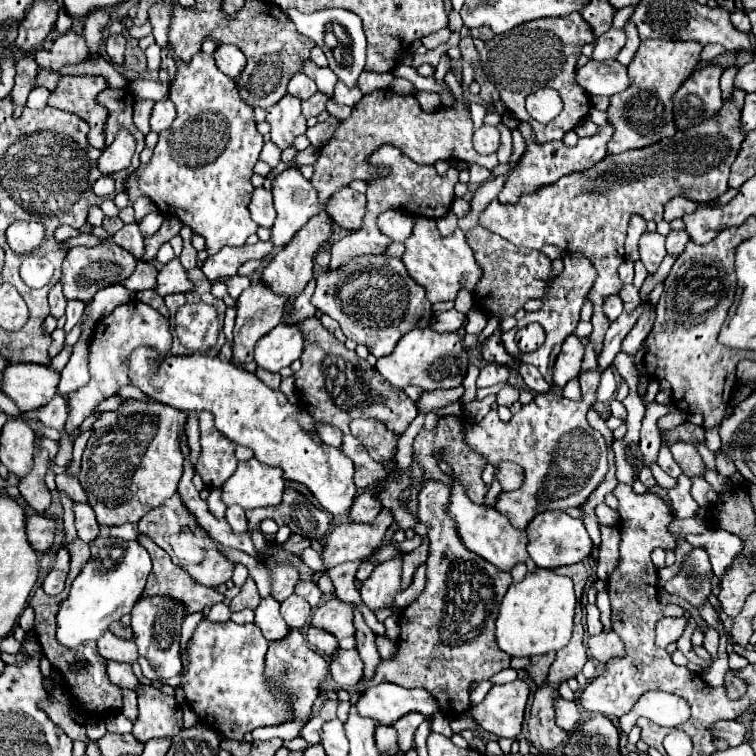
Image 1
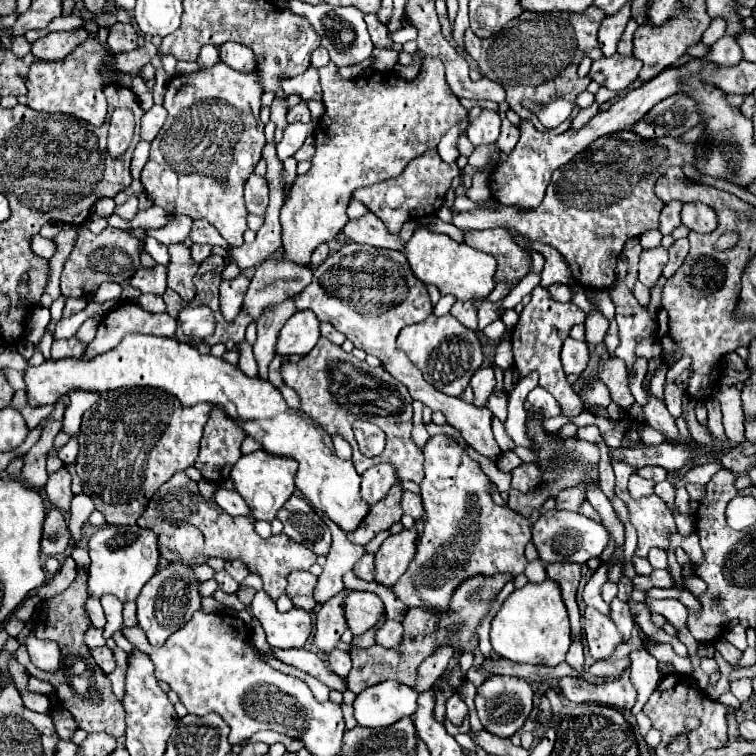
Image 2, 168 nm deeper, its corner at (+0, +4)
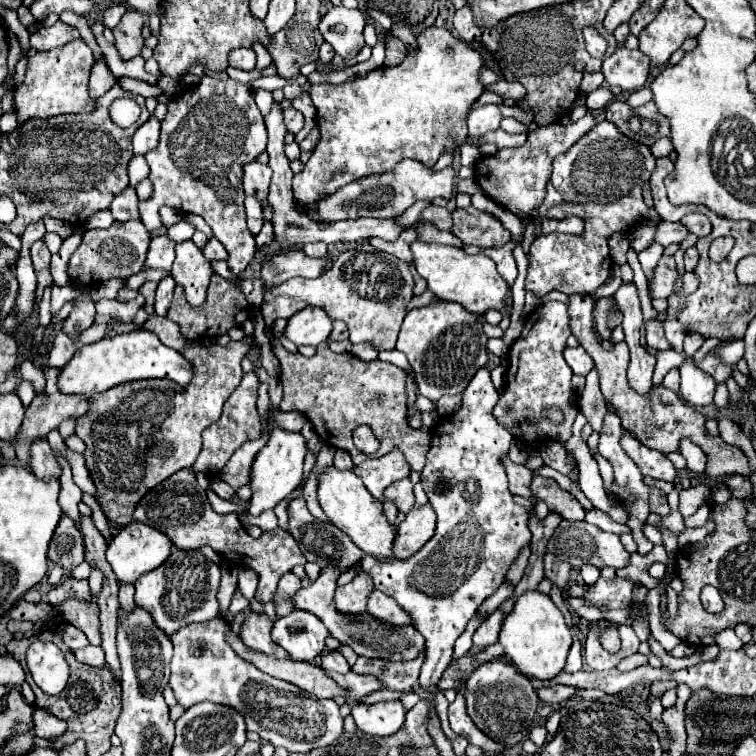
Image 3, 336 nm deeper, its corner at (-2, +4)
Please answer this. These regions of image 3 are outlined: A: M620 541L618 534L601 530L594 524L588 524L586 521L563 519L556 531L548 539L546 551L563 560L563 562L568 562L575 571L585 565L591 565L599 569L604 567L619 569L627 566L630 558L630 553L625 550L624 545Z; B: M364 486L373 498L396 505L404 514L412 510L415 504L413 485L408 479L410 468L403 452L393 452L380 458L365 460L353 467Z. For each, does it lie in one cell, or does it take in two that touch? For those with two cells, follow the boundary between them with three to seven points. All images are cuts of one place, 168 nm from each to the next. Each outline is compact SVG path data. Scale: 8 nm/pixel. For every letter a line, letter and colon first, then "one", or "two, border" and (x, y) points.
A: one
B: two, border (407, 477), (390, 483), (381, 493), (381, 498)

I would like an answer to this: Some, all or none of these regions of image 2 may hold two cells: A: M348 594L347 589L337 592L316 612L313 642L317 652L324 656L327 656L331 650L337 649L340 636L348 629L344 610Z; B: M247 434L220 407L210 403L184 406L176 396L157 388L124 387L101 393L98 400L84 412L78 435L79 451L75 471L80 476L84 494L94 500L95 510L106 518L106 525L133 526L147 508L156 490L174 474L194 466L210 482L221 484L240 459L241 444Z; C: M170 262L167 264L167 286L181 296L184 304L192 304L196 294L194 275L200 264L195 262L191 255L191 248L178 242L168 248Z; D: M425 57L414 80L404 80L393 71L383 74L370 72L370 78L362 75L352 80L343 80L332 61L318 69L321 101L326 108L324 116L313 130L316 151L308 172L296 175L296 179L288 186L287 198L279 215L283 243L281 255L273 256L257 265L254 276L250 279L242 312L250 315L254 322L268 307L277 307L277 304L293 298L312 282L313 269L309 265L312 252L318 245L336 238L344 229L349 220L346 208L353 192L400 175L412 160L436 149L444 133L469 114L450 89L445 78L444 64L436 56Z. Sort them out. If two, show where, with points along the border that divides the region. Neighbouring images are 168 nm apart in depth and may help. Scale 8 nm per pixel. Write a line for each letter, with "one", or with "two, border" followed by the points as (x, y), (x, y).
A: one
B: two, border (214, 408), (209, 412), (209, 416), (202, 428), (194, 465)
C: one
D: two, border (280, 255), (296, 263), (308, 265)

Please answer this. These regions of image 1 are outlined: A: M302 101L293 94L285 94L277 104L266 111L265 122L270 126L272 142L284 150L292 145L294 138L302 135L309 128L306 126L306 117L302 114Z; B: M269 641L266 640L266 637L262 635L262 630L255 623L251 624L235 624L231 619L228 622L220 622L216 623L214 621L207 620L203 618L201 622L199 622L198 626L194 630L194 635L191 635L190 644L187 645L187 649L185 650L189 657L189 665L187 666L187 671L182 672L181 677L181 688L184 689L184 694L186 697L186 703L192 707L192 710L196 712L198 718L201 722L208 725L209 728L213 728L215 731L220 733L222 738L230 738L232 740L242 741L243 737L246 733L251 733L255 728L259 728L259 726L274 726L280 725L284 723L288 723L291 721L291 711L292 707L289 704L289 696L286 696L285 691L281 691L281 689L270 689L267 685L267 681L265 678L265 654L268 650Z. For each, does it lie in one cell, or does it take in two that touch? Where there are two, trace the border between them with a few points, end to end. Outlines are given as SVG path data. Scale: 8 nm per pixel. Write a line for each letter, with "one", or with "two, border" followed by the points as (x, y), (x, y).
A: one
B: one

